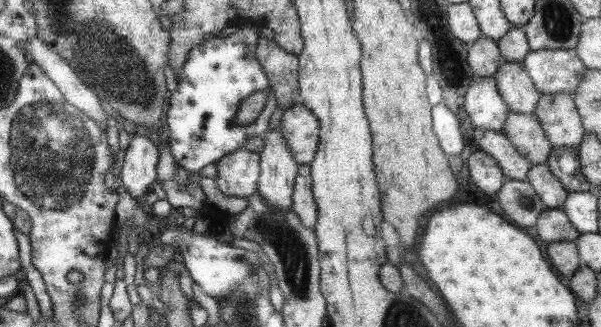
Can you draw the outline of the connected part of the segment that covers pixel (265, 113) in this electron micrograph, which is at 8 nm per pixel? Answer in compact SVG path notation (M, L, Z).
M248 28L239 29L228 37L209 38L191 49L185 66L178 71L177 90L171 94L170 106L166 112L168 137L170 137L168 145L170 145L177 165L185 168L187 172L200 172L207 165L220 162L227 154L245 148L249 139L261 137L268 131L271 115L277 109L275 98L272 95L268 95L266 106L253 123L243 124L237 120L240 106L247 97L270 88L262 64L258 62L256 55L259 40L259 30Z

